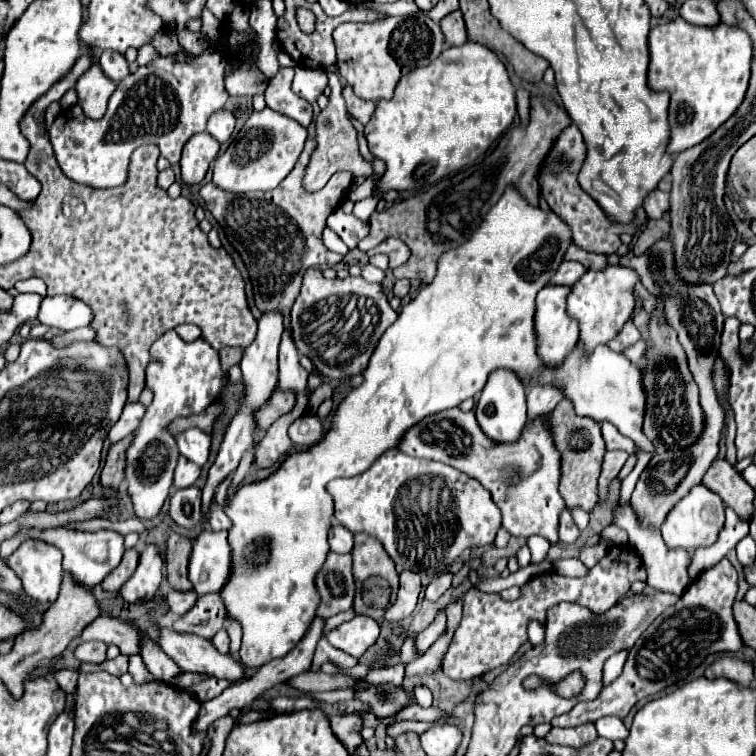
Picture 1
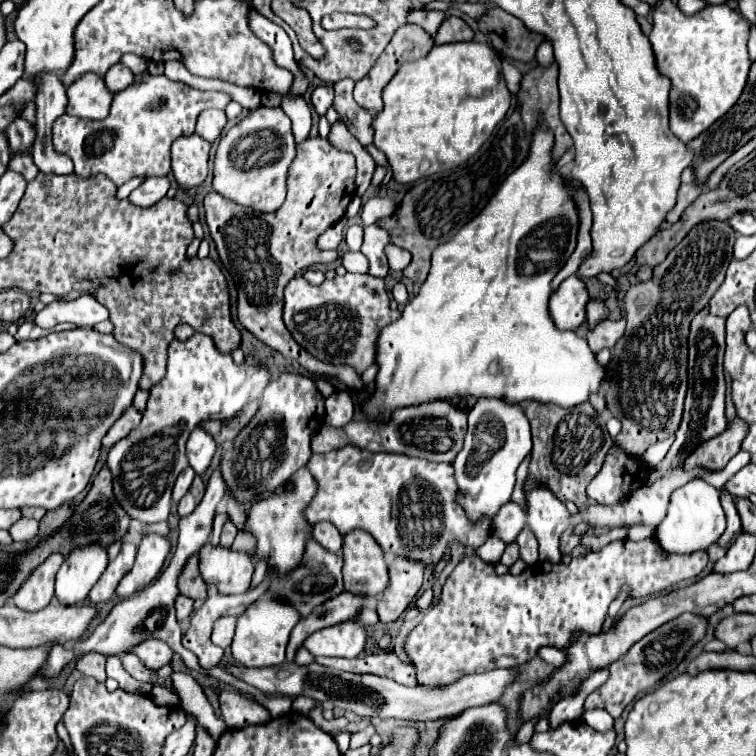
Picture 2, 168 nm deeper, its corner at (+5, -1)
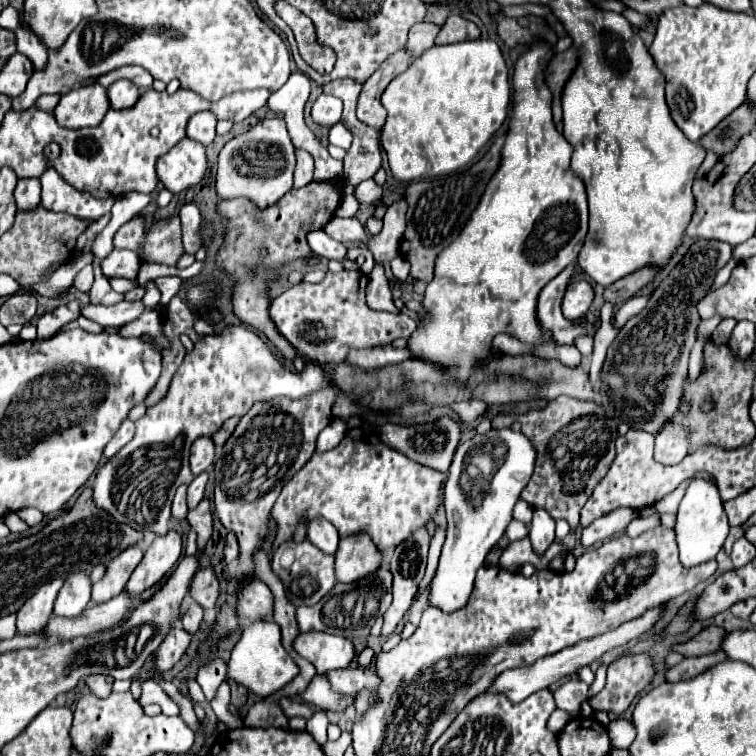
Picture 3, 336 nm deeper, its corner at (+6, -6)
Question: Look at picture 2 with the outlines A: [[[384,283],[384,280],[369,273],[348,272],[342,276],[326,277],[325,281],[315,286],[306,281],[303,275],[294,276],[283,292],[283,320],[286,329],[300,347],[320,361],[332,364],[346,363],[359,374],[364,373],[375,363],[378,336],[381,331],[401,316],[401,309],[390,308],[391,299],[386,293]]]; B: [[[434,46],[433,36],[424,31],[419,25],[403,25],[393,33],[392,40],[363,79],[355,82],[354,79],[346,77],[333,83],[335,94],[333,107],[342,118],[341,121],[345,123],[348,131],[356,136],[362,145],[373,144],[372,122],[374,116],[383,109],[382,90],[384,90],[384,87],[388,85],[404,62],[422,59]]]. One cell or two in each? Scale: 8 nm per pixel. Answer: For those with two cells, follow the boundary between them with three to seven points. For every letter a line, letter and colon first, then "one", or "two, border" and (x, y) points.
A: one
B: two, border (355, 82), (352, 89), (353, 98), (374, 115)

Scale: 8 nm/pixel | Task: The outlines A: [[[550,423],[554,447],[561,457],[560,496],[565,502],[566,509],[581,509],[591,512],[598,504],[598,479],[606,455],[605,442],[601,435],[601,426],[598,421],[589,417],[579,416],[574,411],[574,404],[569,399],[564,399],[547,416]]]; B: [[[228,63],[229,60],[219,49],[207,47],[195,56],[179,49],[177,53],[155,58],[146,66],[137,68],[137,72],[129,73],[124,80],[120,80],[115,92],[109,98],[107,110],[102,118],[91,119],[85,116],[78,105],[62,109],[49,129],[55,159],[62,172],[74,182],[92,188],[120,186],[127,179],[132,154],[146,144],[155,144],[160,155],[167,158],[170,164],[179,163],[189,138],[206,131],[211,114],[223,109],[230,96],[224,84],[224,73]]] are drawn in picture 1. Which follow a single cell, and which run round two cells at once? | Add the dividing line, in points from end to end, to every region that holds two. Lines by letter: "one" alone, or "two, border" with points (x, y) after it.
A: one
B: one

